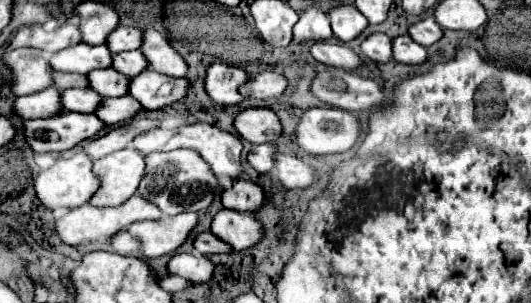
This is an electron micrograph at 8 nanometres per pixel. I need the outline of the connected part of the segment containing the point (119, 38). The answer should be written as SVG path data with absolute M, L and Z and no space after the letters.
M120 25L106 37L106 47L110 47L112 53L138 49L140 43L142 43L142 31L136 27L122 27Z

